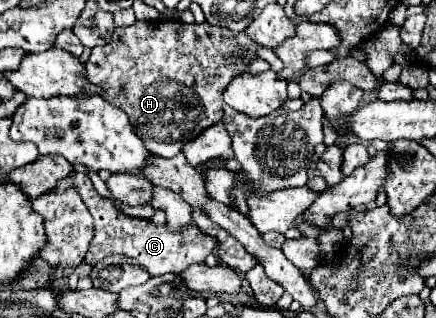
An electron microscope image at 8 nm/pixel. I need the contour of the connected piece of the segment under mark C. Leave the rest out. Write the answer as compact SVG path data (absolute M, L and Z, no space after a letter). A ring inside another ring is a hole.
M72 172L72 184L76 184L76 190L80 192L84 204L88 206L90 214L94 216L94 240L90 242L86 262L94 266L102 258L110 254L124 254L134 260L138 260L144 268L148 268L150 276L162 276L166 272L180 274L184 268L192 264L202 264L208 254L214 252L216 240L212 236L200 232L196 226L182 228L180 232L170 232L166 226L154 226L150 220L142 218L130 218L124 212L120 212L112 200L100 198L94 190L90 178L80 172Z

